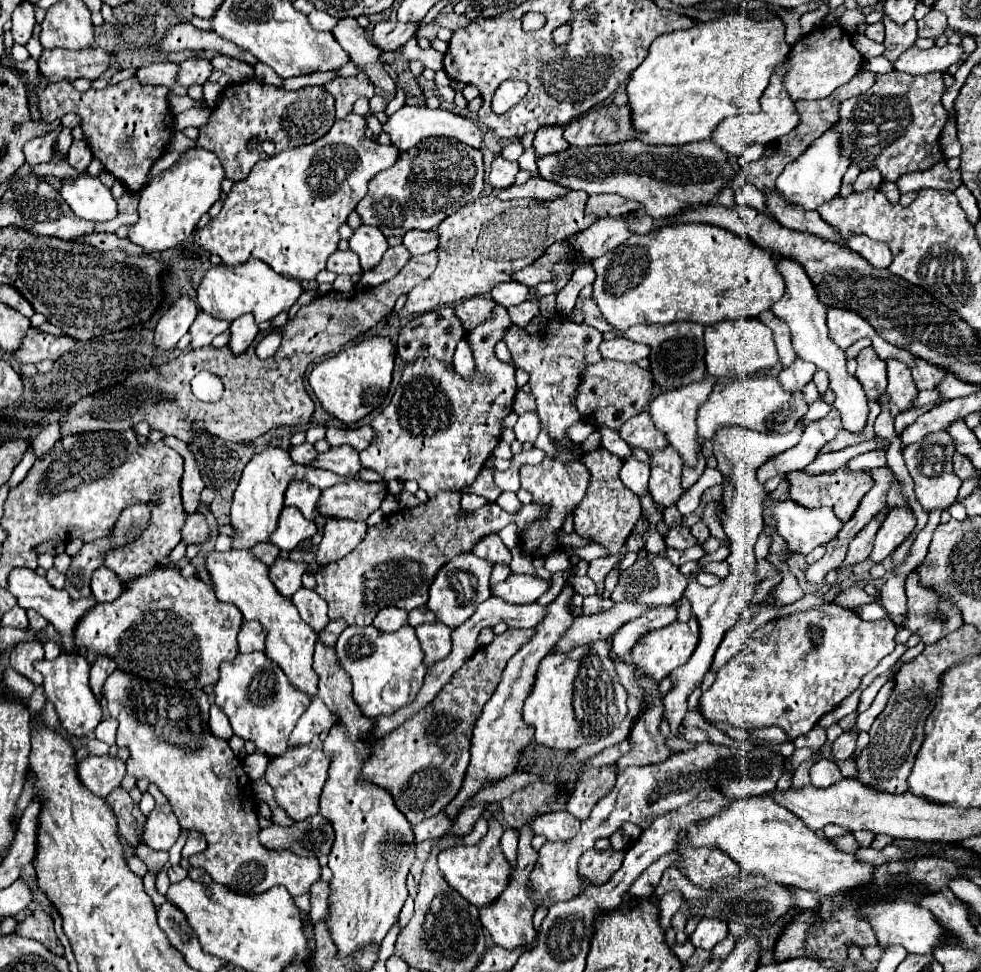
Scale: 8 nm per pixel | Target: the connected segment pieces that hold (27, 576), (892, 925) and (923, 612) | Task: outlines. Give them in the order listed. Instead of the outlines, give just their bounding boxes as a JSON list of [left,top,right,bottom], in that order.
[[6,568,96,652],[862,902,944,954],[904,572,962,644]]

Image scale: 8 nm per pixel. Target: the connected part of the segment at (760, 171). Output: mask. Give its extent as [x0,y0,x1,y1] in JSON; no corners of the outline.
[730,70,874,194]

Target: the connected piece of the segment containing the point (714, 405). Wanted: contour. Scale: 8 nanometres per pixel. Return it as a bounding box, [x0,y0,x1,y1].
[698,376,808,440]

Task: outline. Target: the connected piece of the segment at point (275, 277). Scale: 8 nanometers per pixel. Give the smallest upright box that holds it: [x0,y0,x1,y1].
[198,258,304,324]

